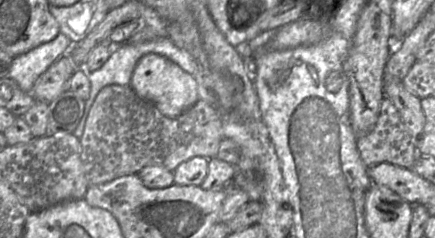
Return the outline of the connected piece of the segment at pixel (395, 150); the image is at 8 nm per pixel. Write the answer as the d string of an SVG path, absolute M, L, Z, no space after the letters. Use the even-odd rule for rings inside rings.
M386 96L382 100L375 127L357 138L356 144L366 166L388 162L412 168L417 157L417 148L399 111Z

